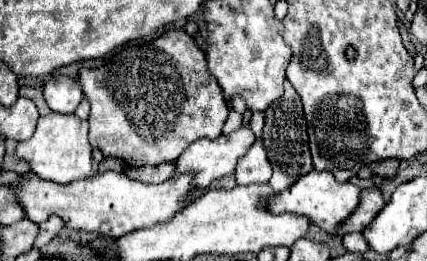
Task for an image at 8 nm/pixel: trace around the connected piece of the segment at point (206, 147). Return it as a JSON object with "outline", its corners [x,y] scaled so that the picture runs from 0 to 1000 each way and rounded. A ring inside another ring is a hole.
{"outline":[[[571,479],[539,517],[520,517],[511,540],[464,533],[436,571],[436,594],[417,609],[412,670],[454,655],[464,678],[464,716],[478,724],[492,709],[492,693],[548,663],[553,617],[595,540],[600,525],[585,479]]]}

